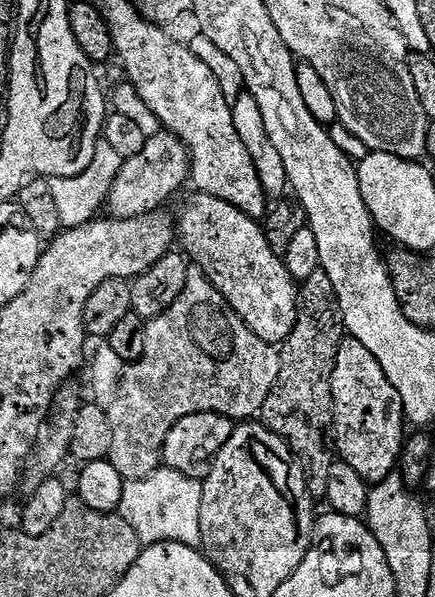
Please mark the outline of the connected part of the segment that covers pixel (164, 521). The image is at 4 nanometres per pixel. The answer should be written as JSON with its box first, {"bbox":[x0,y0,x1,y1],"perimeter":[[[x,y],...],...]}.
{"bbox":[118,478,203,548],"perimeter":[[[182,478],[181,486],[183,486],[183,492],[131,492],[131,490],[124,490],[121,494],[118,515],[123,516],[125,522],[129,522],[129,526],[133,526],[133,530],[137,530],[137,538],[140,545],[177,542],[190,548],[200,547],[201,494],[203,493],[203,485],[200,481],[193,478]]]}

